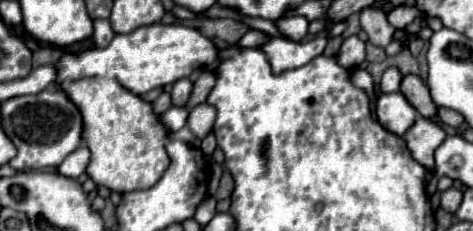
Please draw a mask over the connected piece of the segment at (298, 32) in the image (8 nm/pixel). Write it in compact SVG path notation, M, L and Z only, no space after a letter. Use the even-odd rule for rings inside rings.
M292 16L292 18L282 18L276 22L280 32L288 36L290 40L304 40L308 36L308 20L304 16Z

